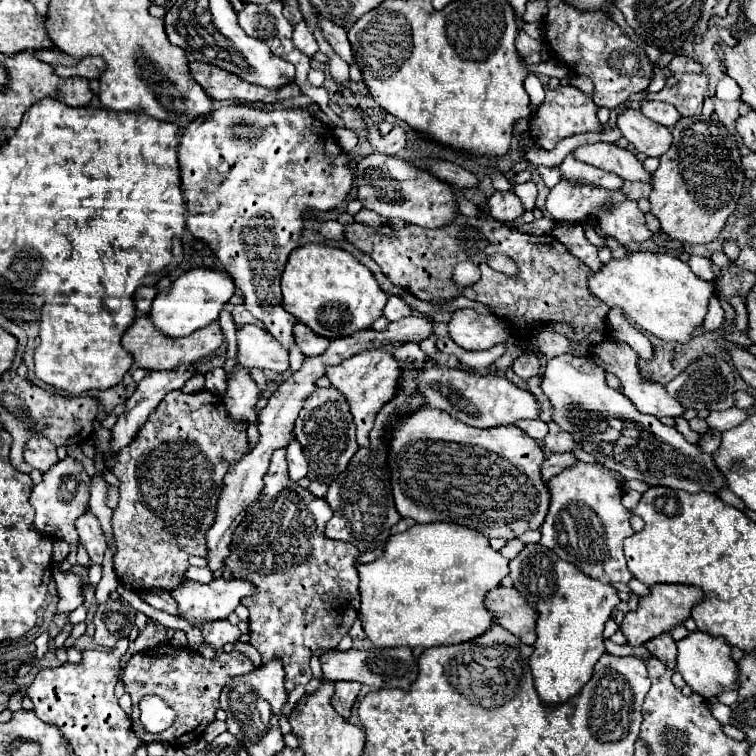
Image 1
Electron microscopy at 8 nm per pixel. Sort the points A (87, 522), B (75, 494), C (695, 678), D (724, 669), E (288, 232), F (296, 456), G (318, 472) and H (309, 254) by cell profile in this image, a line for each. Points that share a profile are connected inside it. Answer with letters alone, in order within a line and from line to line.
A
B
C D
E
F
G
H

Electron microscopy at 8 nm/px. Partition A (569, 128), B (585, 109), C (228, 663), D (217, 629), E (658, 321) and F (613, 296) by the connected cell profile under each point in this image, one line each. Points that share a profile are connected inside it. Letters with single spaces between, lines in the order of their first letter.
A B
C
D
E F

